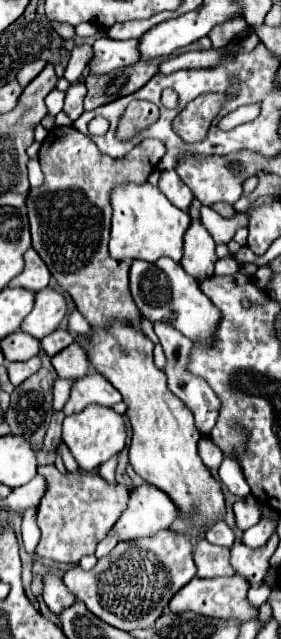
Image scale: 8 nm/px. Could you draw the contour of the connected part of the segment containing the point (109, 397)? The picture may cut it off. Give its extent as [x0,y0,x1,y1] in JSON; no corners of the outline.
[63,373,121,415]

